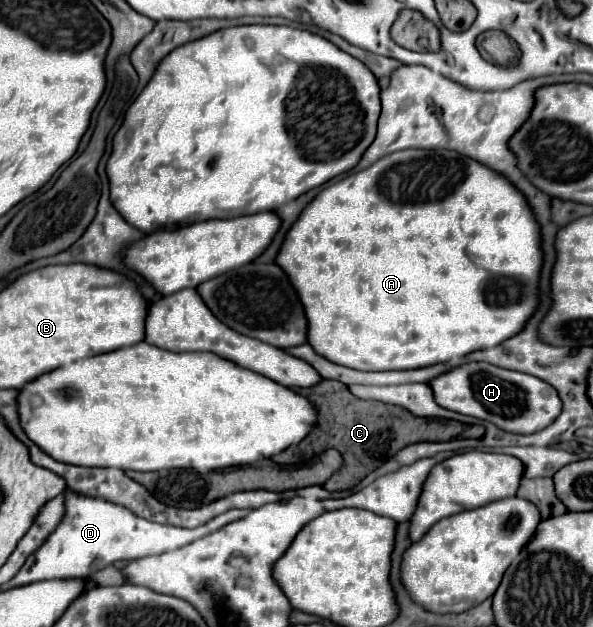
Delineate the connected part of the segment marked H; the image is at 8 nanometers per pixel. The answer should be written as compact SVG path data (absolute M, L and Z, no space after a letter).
M467 362L453 368L447 374L441 374L429 382L435 394L435 402L447 410L475 416L487 420L497 428L513 434L535 434L547 428L561 414L561 398L557 390L547 382L505 368L497 368L485 362Z

